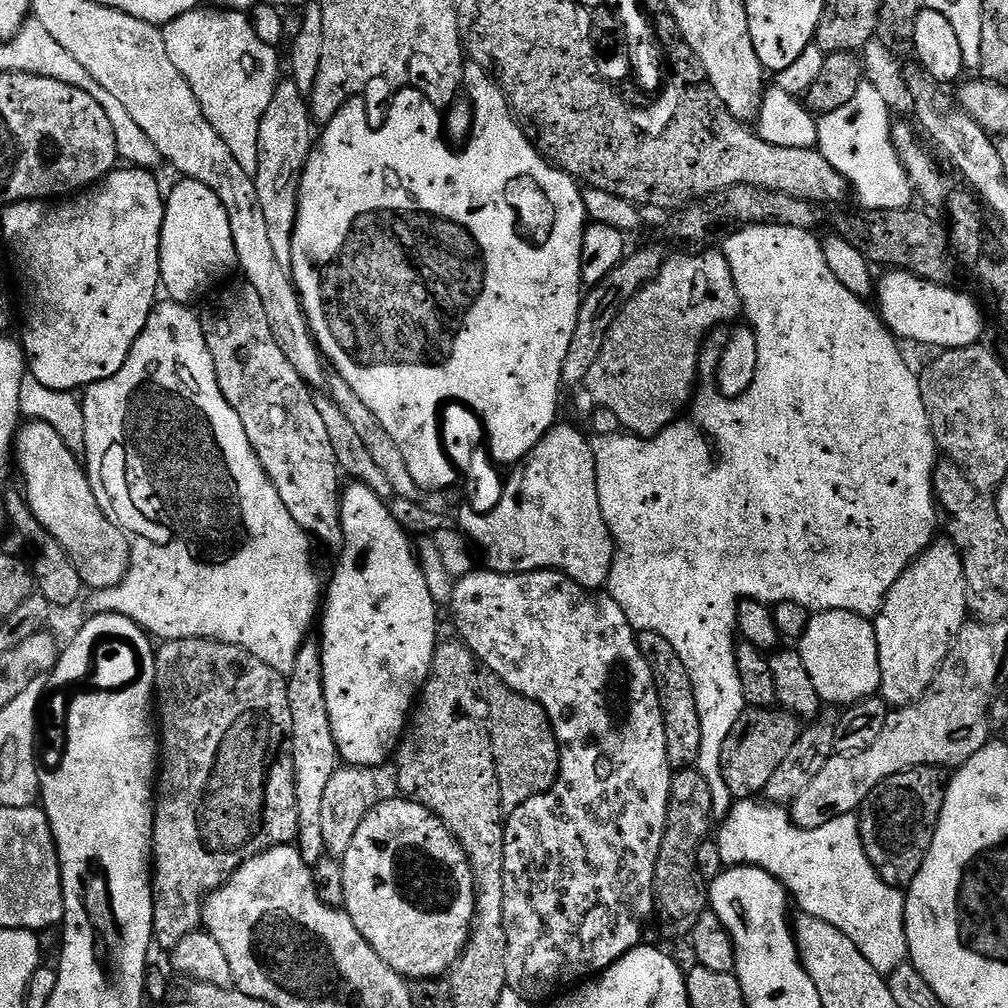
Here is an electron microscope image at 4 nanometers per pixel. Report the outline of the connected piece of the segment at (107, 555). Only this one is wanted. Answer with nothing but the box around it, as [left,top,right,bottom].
[14,420,128,590]

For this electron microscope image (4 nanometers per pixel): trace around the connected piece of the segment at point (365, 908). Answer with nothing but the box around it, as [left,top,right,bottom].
[342,798,476,982]

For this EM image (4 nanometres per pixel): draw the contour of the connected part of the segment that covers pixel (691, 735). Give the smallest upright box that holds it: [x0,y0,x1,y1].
[636,632,702,770]

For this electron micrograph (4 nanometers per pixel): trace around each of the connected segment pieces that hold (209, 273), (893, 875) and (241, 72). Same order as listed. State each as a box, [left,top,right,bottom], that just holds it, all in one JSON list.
[[160,178,237,305],[859,766,945,889],[162,6,282,177]]

